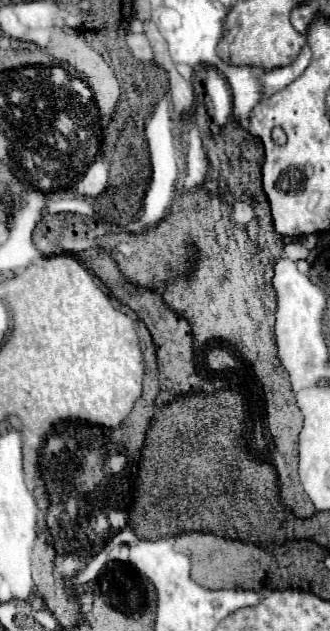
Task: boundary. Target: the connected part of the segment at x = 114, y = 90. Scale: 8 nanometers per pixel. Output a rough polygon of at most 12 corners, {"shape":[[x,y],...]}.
{"shape":[[55,29],[45,51],[87,77],[103,123],[121,85],[103,59],[73,31]]}

